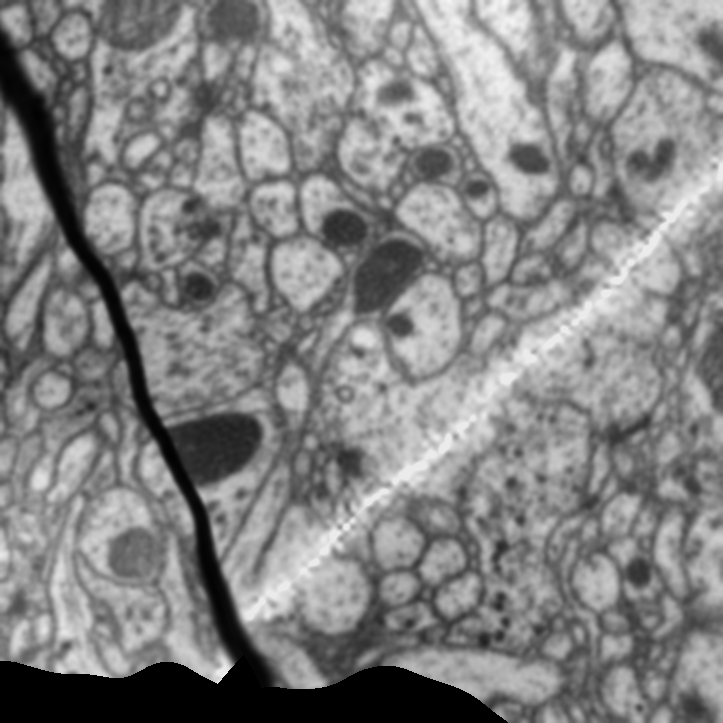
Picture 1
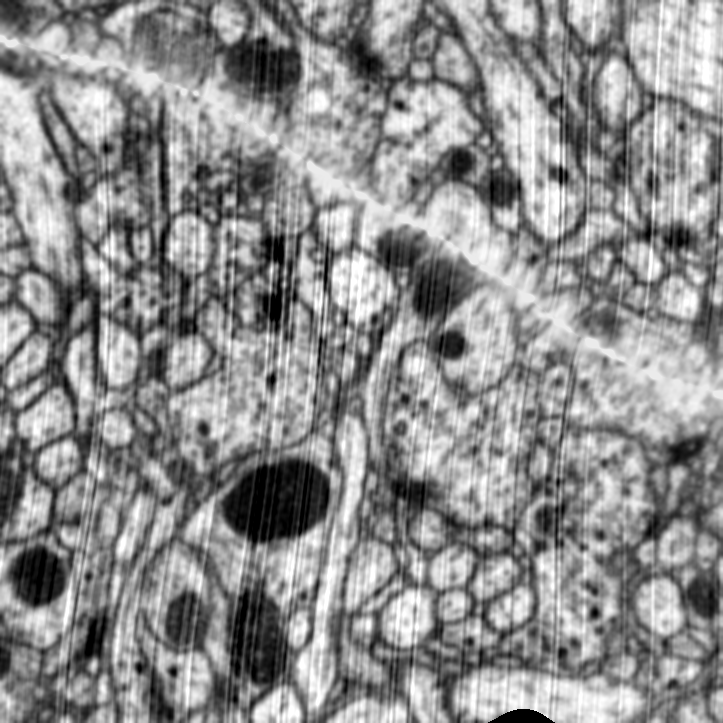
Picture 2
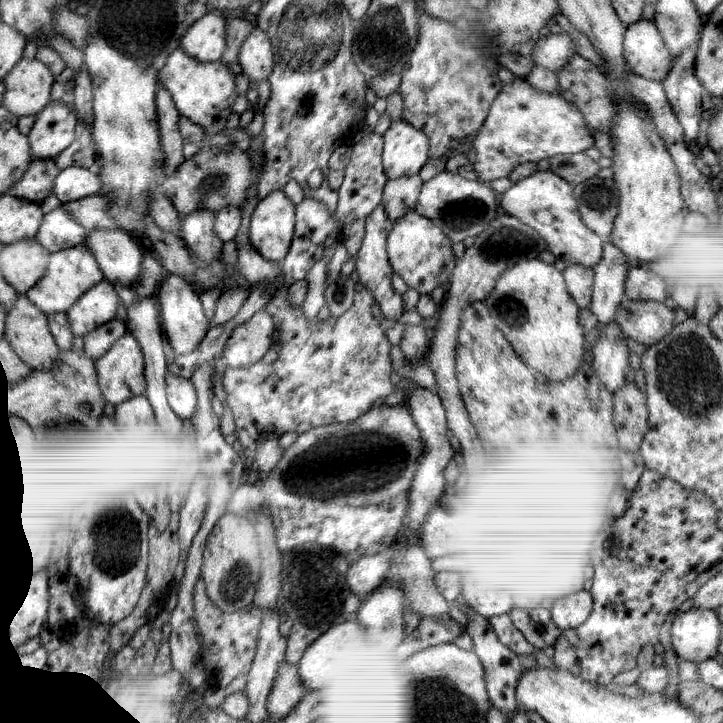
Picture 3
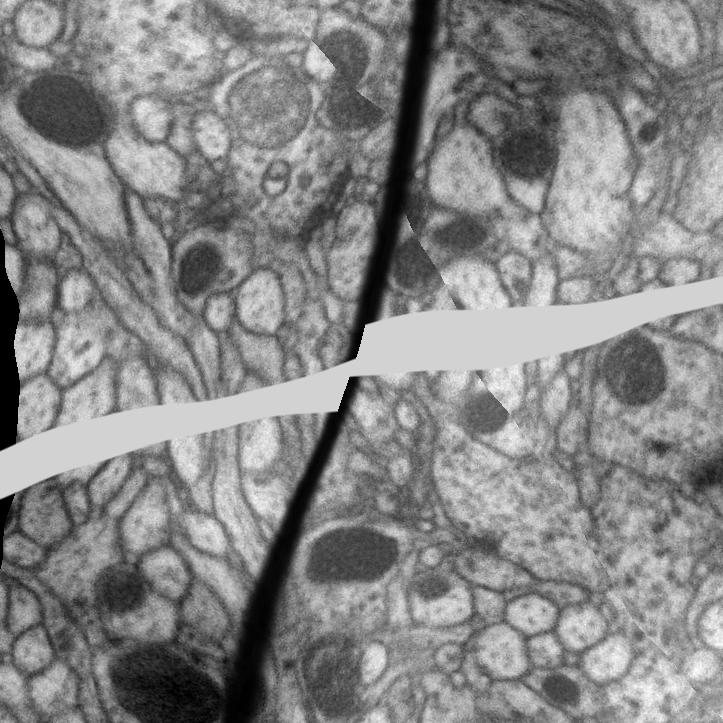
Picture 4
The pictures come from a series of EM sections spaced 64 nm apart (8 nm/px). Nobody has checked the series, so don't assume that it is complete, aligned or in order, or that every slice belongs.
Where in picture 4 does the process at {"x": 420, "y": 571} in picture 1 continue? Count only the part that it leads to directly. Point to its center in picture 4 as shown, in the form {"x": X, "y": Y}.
{"x": 579, "y": 625}

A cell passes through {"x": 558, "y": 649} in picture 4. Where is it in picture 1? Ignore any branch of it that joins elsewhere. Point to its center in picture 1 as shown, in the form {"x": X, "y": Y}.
{"x": 396, "y": 588}

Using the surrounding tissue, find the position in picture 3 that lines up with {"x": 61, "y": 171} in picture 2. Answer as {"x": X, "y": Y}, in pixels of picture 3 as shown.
{"x": 158, "y": 145}

